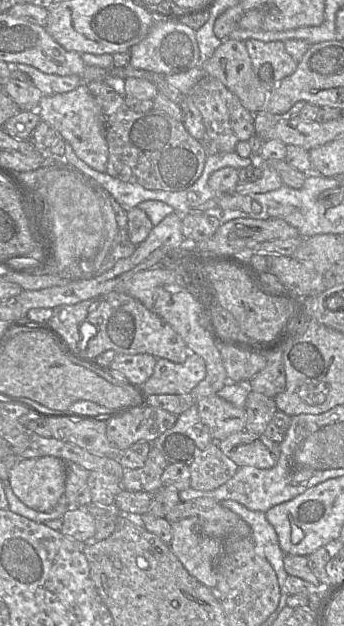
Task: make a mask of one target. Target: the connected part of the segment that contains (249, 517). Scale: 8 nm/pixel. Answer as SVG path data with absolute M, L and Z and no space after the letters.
M223 500L219 503L240 516L250 526L255 552L264 557L276 572L281 596L282 587L285 587L285 580L289 574L284 568L285 554L280 548L277 533L266 519L265 513L249 510L234 500Z

